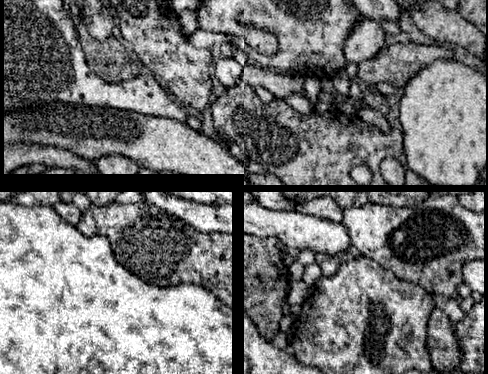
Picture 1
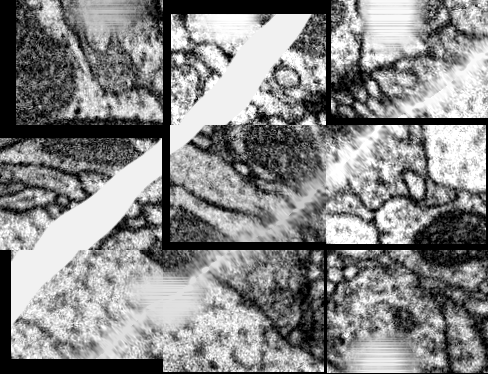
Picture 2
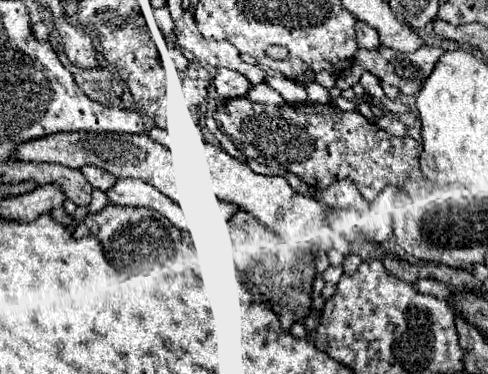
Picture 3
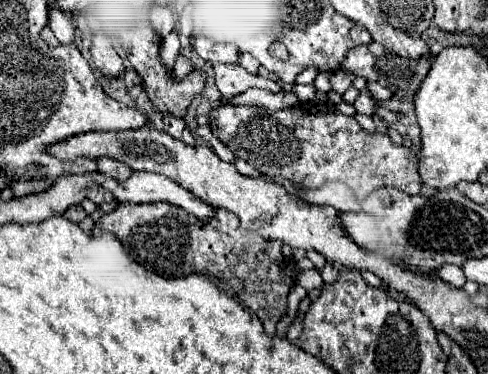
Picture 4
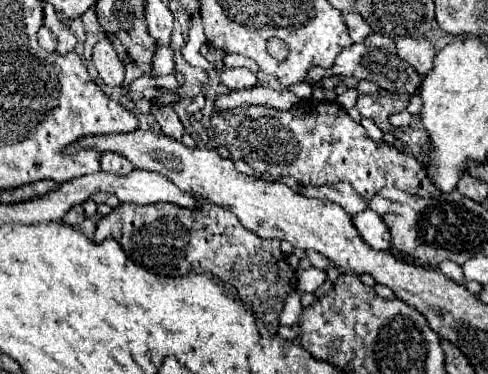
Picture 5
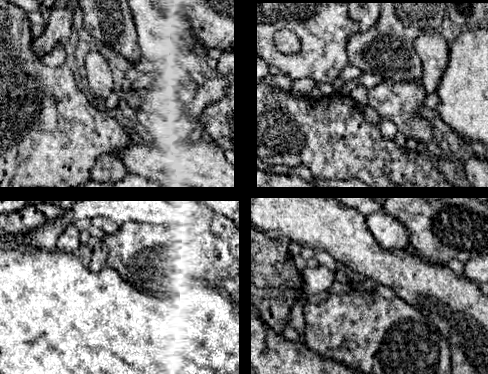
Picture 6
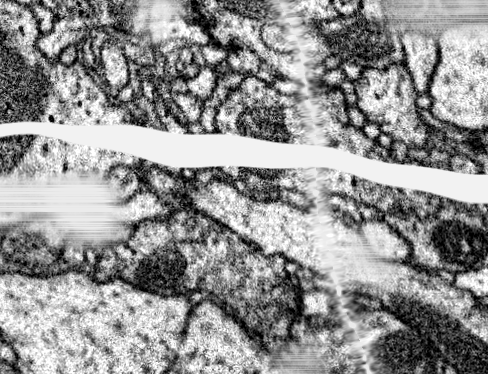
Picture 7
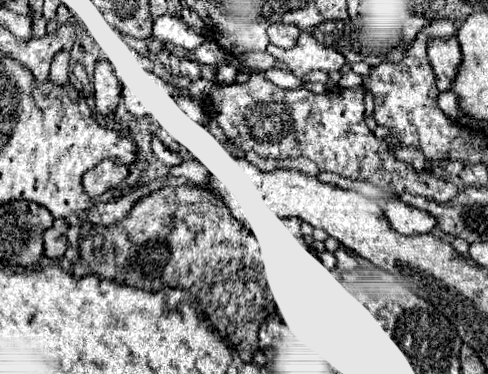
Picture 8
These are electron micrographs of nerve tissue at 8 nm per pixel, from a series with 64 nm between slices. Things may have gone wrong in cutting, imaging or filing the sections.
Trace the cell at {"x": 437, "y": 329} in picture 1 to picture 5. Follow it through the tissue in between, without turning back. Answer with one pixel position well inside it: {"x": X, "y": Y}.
{"x": 459, "y": 370}

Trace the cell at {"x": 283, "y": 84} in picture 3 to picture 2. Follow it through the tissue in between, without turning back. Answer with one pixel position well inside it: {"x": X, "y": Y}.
{"x": 308, "y": 124}

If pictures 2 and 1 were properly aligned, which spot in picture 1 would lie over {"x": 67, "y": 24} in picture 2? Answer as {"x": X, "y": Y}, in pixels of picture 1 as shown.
{"x": 66, "y": 13}

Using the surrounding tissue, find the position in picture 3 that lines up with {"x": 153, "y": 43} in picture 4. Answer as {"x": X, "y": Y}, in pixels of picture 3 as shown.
{"x": 142, "y": 46}

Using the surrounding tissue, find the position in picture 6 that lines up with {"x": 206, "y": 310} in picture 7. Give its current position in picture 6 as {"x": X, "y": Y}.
{"x": 196, "y": 297}

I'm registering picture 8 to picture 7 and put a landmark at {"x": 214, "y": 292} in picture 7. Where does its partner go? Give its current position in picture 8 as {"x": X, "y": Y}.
{"x": 196, "y": 289}

